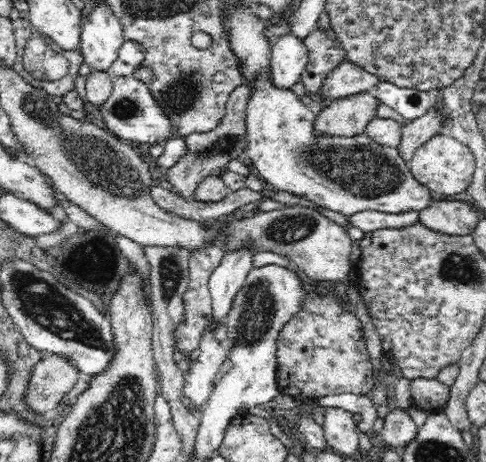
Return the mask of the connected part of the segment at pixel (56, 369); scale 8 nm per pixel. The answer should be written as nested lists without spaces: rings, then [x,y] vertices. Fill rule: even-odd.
[[[50,354],[34,367],[26,391],[27,407],[43,414],[59,405],[78,381],[80,371],[65,356]]]

